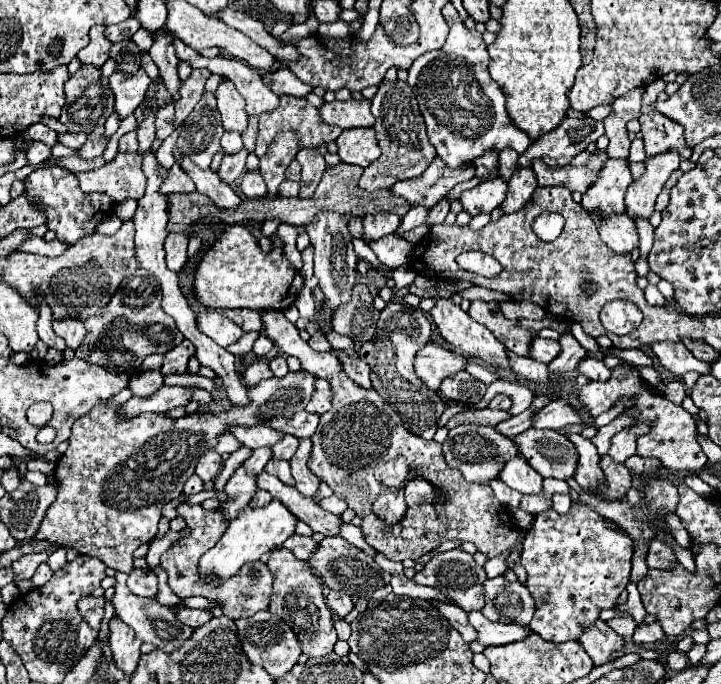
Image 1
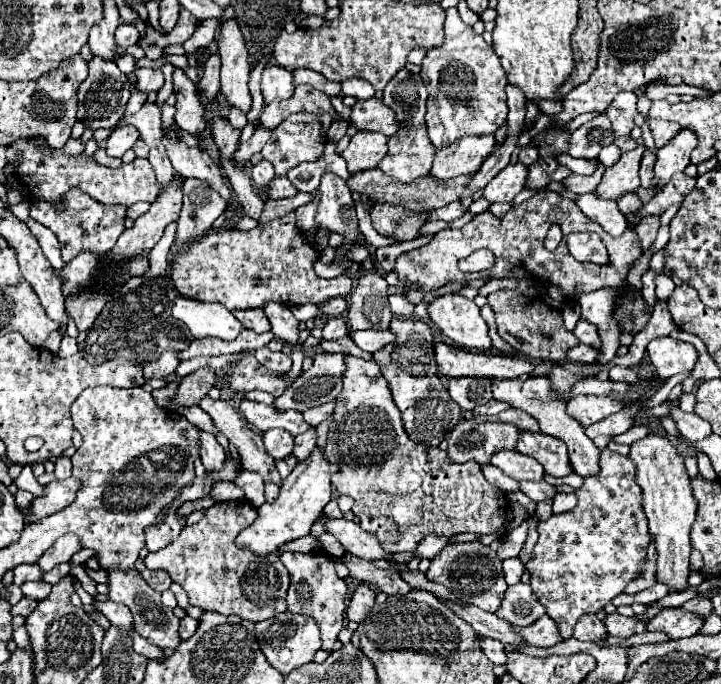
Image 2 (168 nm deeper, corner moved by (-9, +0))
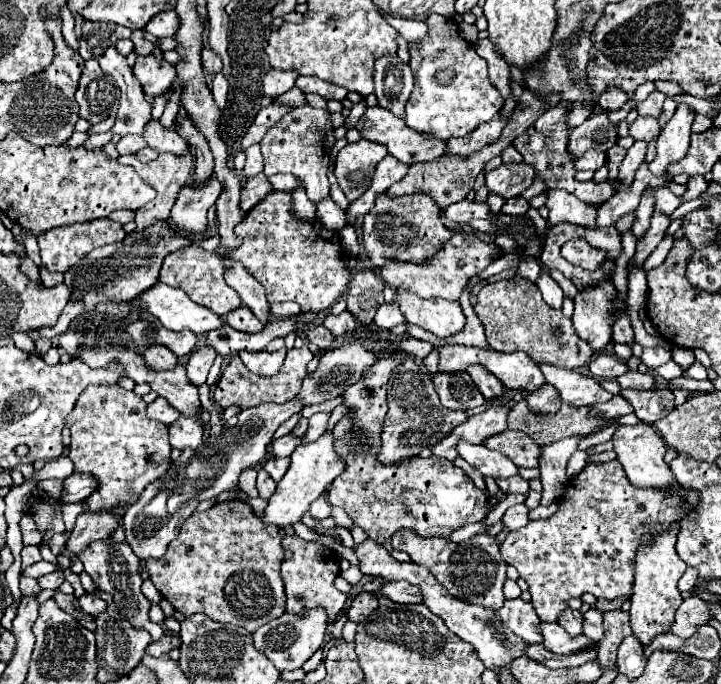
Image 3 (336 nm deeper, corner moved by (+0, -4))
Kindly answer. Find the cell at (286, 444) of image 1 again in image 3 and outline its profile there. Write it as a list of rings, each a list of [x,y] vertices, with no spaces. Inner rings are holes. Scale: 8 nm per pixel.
[[[321,412],[321,414],[311,416],[311,418],[309,418],[309,428],[307,428],[307,432],[301,436],[301,444],[315,442],[315,440],[325,432],[327,420],[329,420],[329,412]]]

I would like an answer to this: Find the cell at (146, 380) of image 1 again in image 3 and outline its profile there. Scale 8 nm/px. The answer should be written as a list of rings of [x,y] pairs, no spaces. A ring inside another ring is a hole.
[[[149,346],[143,354],[145,364],[151,370],[173,370],[177,366],[177,356],[173,352],[169,352],[167,346]]]

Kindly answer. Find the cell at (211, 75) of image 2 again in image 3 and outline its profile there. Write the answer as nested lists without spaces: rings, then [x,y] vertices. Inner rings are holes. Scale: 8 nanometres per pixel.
[[[207,46],[203,48],[201,56],[203,56],[203,68],[207,70],[207,74],[217,74],[217,72],[221,72],[221,60],[219,60]]]

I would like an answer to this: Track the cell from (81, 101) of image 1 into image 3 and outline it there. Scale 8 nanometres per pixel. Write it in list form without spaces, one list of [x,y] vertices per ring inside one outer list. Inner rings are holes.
[[[87,60],[75,98],[79,104],[79,116],[91,124],[99,124],[117,114],[121,90],[113,76],[105,74],[95,60]]]

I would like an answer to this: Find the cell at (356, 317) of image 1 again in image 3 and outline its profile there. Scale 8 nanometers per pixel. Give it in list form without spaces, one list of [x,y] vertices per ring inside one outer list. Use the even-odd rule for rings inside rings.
[[[363,270],[353,274],[347,292],[347,312],[353,314],[361,326],[369,326],[377,308],[383,304],[383,282],[371,272]]]

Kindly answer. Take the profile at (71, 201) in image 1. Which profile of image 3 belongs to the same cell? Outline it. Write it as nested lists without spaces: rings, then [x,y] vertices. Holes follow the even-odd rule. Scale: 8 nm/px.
[[[101,218],[101,220],[91,220],[91,222],[81,222],[81,224],[71,224],[71,226],[59,226],[47,232],[41,232],[37,236],[39,240],[39,248],[41,248],[41,260],[43,266],[49,272],[67,272],[71,266],[75,266],[81,258],[85,258],[89,254],[89,250],[107,246],[107,244],[117,244],[125,238],[123,226],[109,220],[109,218]]]

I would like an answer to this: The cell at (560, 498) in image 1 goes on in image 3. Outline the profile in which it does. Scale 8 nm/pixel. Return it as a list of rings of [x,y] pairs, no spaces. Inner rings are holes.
[[[551,504],[551,506],[537,506],[535,510],[529,512],[529,518],[531,520],[545,520],[549,516],[553,516],[557,512],[557,504]]]

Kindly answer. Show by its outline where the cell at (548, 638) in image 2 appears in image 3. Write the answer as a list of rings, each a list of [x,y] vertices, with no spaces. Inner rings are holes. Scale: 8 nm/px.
[[[541,622],[541,634],[543,634],[543,646],[555,654],[573,654],[577,650],[593,646],[593,642],[585,636],[569,638],[569,634],[565,634],[565,630],[557,622],[555,624]]]

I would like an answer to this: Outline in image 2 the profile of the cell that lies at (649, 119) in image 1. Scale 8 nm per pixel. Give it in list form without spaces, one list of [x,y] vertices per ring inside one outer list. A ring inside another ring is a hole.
[[[650,118],[648,120],[648,126],[650,126],[650,132],[654,136],[654,142],[656,142],[656,148],[662,148],[664,144],[668,144],[674,134],[678,134],[680,126],[676,122],[668,122],[668,120],[654,120]]]

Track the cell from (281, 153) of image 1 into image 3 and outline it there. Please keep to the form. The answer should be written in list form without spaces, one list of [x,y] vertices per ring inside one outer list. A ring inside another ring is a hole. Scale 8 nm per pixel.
[[[301,106],[297,110],[287,112],[261,140],[261,152],[265,158],[265,174],[273,176],[277,172],[291,172],[295,174],[307,188],[307,196],[311,202],[319,204],[321,200],[329,198],[329,180],[327,180],[327,164],[331,156],[331,148],[335,144],[333,126],[329,112]]]

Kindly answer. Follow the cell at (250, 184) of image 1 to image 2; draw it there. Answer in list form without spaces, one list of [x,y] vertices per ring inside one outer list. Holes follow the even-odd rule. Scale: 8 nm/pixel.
[[[260,160],[258,164],[252,166],[252,180],[260,190],[264,190],[268,186],[270,178],[274,178],[274,176],[276,176],[274,166],[268,160]]]

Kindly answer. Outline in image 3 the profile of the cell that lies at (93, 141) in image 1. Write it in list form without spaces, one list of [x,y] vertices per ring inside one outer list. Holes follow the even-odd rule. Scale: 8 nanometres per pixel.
[[[123,136],[117,142],[117,152],[119,154],[135,154],[135,152],[139,152],[145,146],[147,146],[147,142],[145,142],[143,136]]]

